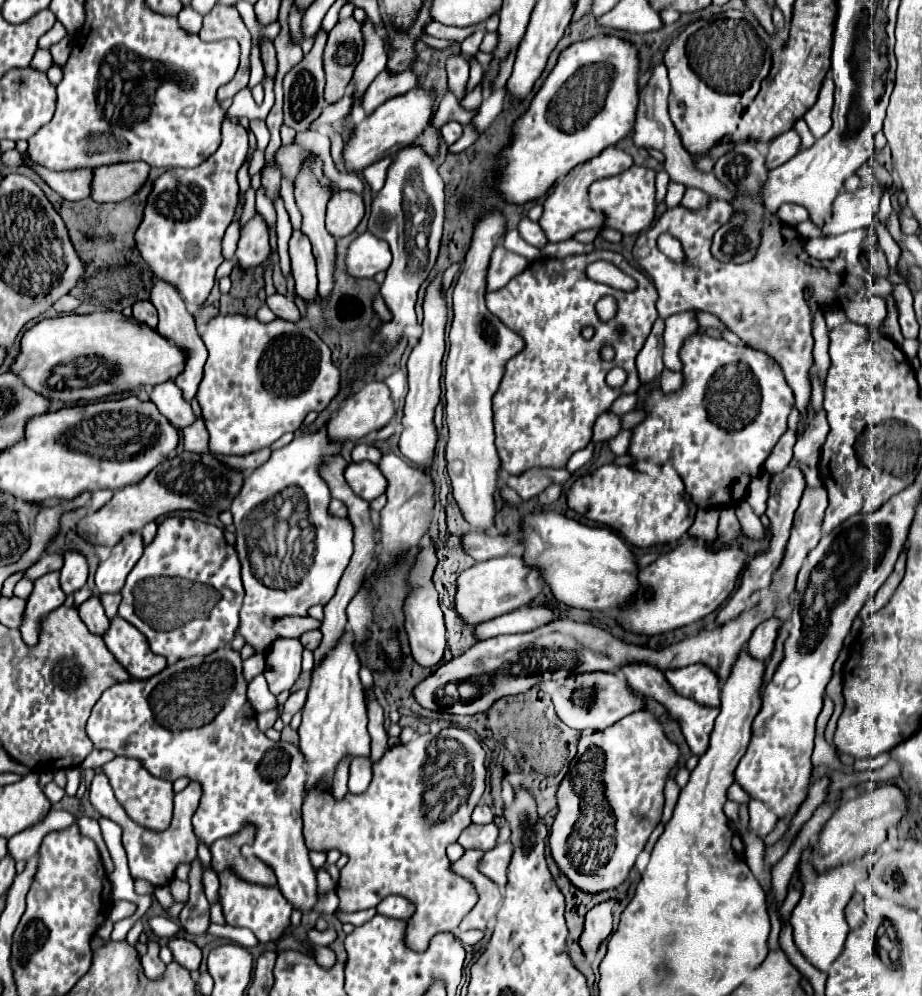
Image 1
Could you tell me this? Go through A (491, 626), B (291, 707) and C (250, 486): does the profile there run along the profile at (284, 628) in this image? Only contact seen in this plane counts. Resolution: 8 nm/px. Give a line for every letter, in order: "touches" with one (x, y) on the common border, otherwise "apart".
A: apart
B: apart
C: touches (284, 616)

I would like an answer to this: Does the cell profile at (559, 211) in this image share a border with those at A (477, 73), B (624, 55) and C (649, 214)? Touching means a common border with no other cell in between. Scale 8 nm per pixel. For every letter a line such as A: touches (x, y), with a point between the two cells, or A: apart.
A: apart
B: touches (574, 167)
C: touches (595, 181)

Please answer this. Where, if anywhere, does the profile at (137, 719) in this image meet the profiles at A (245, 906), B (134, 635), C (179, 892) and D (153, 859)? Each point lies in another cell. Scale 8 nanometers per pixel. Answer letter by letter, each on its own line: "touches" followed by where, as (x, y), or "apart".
A: touches (285, 898)
B: touches (151, 675)
C: apart
D: touches (196, 808)

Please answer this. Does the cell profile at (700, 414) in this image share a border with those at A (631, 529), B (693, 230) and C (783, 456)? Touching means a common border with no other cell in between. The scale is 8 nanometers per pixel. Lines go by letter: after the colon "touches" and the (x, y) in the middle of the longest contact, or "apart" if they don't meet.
A: touches (682, 481)
B: touches (780, 367)
C: touches (773, 447)

